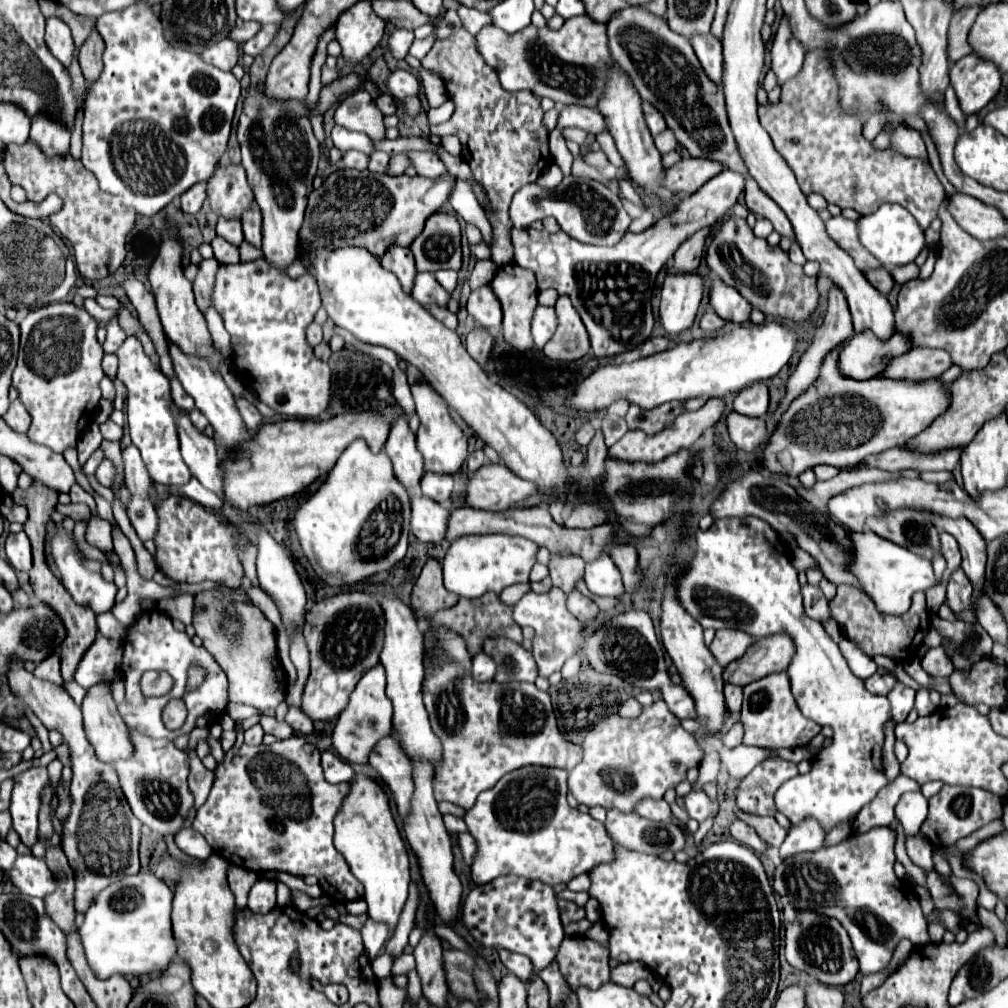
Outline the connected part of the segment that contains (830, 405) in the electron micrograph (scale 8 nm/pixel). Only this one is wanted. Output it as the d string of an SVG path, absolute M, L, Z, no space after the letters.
M846 342L838 344L824 358L818 380L796 396L780 416L768 444L758 452L758 466L762 470L800 476L804 470L818 464L850 468L868 454L904 446L910 438L928 428L938 414L944 414L948 394L940 380L896 382L888 378L872 378L858 382L844 378L834 368L834 358L840 356L844 346Z

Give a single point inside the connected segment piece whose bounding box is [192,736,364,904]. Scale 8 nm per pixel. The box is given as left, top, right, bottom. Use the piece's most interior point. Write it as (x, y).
(263, 796)

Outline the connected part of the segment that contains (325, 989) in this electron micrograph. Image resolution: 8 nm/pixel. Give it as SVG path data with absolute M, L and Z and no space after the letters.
M314 979L311 980L310 984L315 990L323 992L326 997L336 1005L342 1005L348 1000L348 990L344 985L329 984L323 986L320 982Z

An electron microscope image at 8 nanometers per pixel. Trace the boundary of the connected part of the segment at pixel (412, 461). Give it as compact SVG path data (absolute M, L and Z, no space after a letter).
M398 416L392 422L388 440L384 450L388 452L396 478L406 486L418 486L422 474L424 474L424 458L416 448L416 436L408 428L408 420L404 416Z

